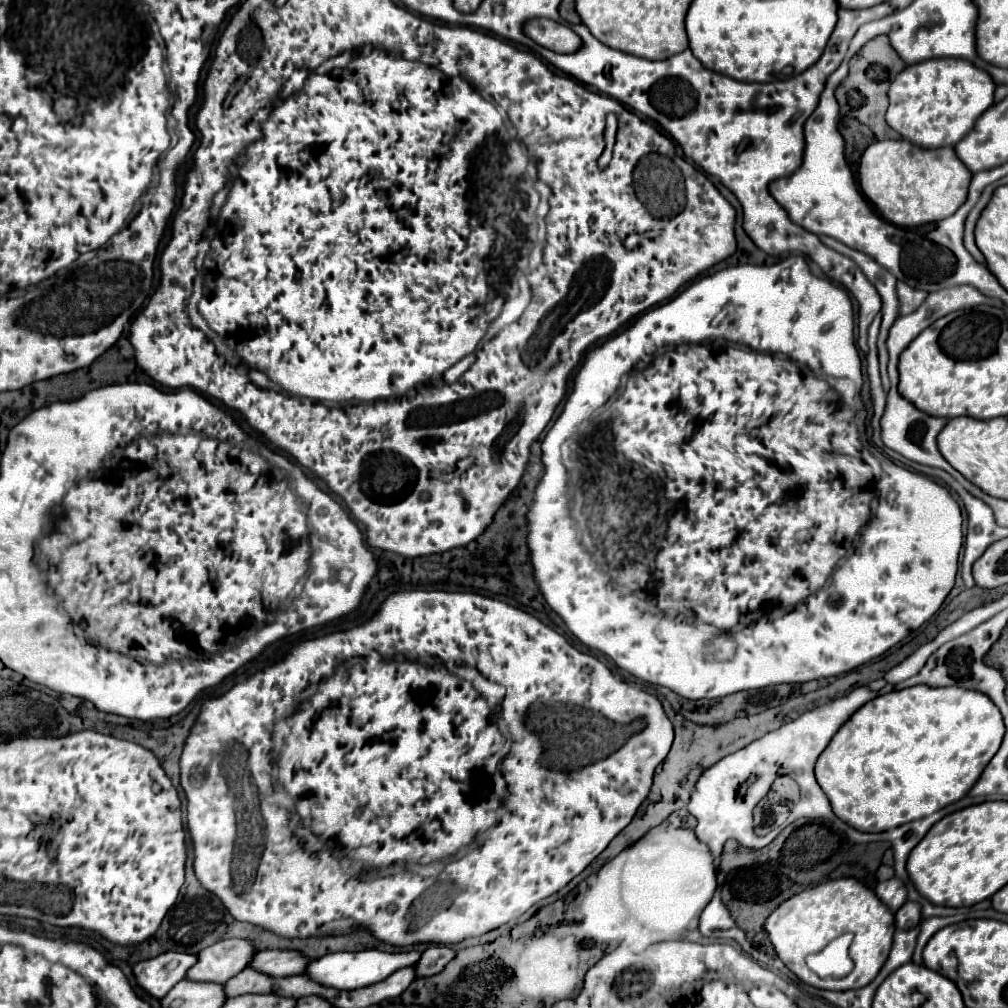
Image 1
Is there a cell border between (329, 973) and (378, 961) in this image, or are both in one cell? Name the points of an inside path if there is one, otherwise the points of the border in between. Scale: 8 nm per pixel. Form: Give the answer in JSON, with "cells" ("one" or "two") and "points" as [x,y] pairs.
{"cells":"one","points":[[334,976]]}

